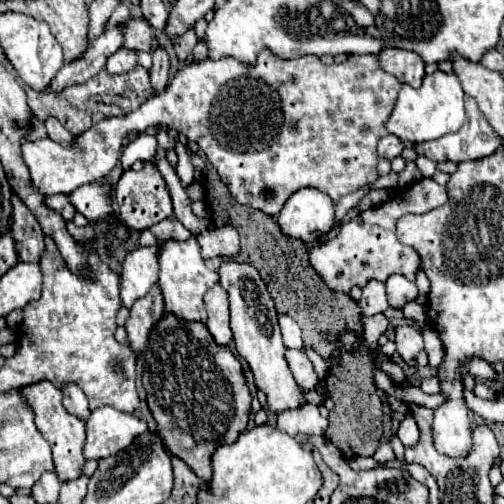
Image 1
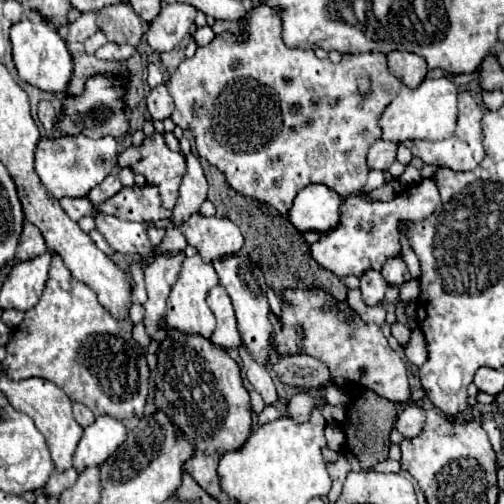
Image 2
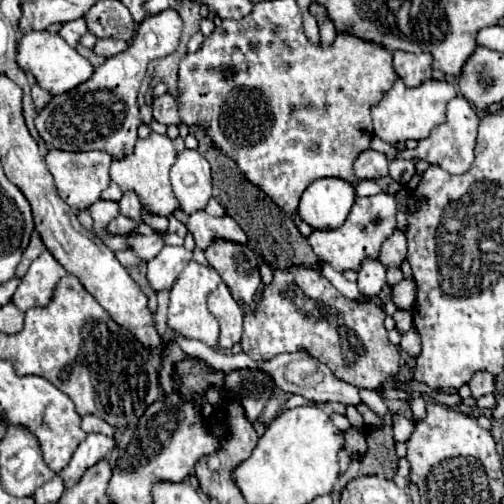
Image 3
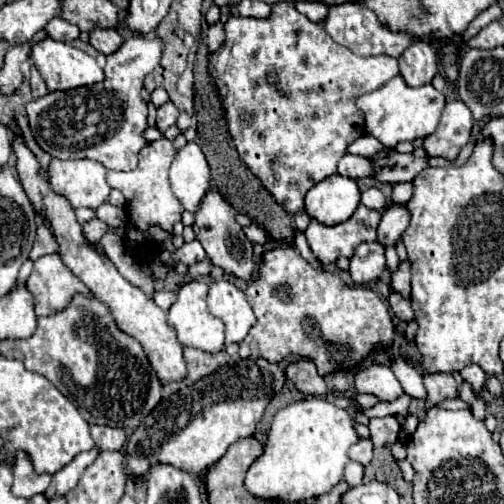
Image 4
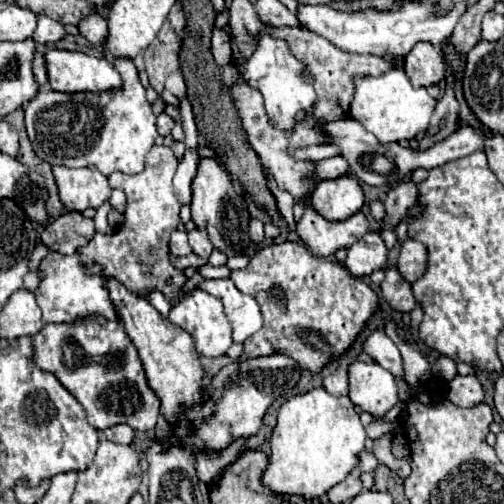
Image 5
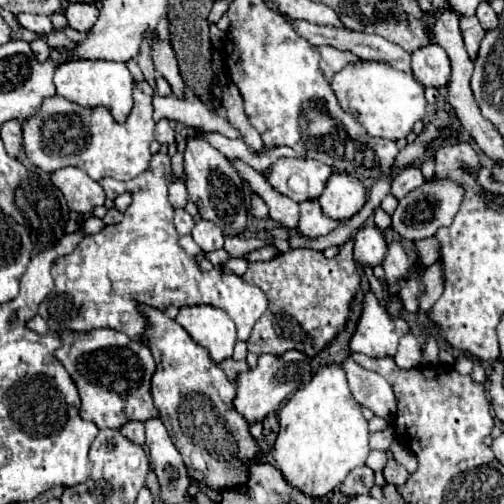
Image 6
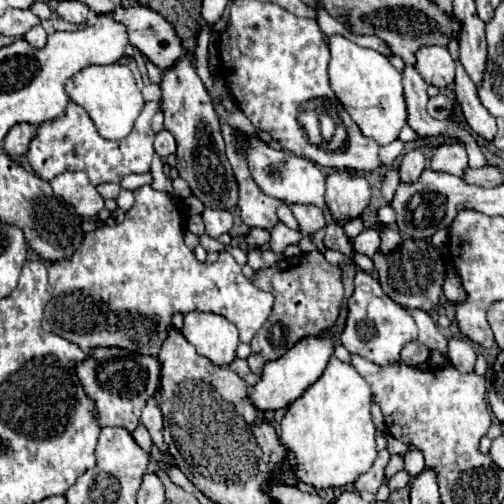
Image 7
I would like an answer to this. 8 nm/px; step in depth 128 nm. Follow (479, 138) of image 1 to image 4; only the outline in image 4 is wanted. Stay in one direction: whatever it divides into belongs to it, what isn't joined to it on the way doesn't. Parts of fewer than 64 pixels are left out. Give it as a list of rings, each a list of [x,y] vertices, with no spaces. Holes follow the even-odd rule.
[[[450,100],[442,112],[436,132],[424,138],[422,148],[428,156],[440,156],[446,160],[456,160],[460,150],[470,138],[474,118],[470,108],[462,100]]]

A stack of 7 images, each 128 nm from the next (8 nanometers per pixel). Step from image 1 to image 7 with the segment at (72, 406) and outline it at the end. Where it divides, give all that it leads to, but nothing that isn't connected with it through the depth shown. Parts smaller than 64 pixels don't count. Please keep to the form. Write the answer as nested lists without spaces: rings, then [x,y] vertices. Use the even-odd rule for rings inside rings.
[[[142,424],[132,432],[132,438],[136,440],[136,444],[138,444],[142,450],[150,452],[150,448],[152,448],[152,440],[150,440],[150,436],[148,436],[148,430],[146,430]]]

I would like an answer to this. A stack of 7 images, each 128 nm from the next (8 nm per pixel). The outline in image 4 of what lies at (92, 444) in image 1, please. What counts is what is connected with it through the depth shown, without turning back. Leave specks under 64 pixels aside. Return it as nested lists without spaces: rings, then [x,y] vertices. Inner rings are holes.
[[[96,446],[92,450],[88,450],[88,452],[80,452],[80,456],[76,456],[70,464],[66,464],[60,472],[52,474],[52,484],[44,492],[46,498],[50,500],[54,496],[66,496],[78,484],[80,476],[96,460],[98,454],[100,454],[100,448],[96,448]]]

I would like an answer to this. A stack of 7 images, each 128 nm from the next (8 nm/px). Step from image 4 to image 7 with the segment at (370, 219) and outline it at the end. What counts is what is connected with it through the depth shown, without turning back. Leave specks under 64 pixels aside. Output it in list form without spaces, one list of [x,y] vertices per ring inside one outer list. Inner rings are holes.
[[[292,204],[292,212],[300,224],[300,232],[304,236],[312,236],[314,232],[326,226],[324,212],[312,204]]]

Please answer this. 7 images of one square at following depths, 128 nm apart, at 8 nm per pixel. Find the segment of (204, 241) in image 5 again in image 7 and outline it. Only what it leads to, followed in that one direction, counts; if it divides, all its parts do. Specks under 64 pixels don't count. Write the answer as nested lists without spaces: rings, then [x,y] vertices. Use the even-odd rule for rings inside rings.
[[[206,208],[202,212],[202,218],[204,218],[206,234],[210,238],[218,238],[218,236],[226,234],[232,228],[232,212],[228,212],[228,210],[212,210],[212,208]]]

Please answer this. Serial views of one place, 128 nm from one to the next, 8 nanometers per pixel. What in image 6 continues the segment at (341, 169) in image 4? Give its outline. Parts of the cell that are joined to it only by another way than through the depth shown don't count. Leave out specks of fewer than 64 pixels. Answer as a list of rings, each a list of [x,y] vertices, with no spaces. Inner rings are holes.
[[[280,158],[274,166],[264,170],[264,174],[274,190],[296,202],[304,202],[322,194],[332,168],[318,160]]]

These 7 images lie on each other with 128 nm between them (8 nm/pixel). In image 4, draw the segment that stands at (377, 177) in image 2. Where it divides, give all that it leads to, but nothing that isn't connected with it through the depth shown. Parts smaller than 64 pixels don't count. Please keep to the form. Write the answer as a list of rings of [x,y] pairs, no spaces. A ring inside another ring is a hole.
[[[370,186],[362,192],[362,204],[368,208],[374,208],[374,210],[382,210],[386,204],[386,196],[376,186]]]

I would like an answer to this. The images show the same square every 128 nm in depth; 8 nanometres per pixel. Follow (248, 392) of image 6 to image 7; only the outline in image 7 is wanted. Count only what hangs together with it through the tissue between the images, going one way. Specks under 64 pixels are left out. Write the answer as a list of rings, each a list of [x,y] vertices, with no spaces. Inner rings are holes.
[[[328,336],[302,338],[284,356],[264,364],[258,382],[252,386],[252,390],[248,394],[250,402],[262,412],[286,408],[290,402],[294,402],[298,396],[302,396],[302,392],[310,384],[314,384],[322,376],[322,372],[324,372],[324,368],[328,364],[328,358],[332,356],[332,352],[334,352],[334,348],[332,348],[332,340]]]

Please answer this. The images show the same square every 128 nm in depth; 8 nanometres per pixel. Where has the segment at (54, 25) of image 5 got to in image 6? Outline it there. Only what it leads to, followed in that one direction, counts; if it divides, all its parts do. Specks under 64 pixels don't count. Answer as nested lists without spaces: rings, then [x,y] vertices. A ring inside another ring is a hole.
[[[18,14],[18,24],[22,24],[22,28],[30,30],[30,32],[36,32],[40,36],[46,36],[54,30],[52,22],[48,16],[38,16],[38,14]]]

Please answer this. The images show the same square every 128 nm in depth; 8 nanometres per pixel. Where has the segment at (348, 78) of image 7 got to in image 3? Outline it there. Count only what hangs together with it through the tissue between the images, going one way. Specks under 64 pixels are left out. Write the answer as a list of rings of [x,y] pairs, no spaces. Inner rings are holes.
[[[398,80],[390,92],[380,100],[380,104],[376,108],[372,108],[372,118],[374,118],[374,134],[378,138],[382,138],[384,142],[390,144],[398,144],[398,142],[406,142],[406,140],[422,140],[428,138],[432,128],[436,128],[436,124],[444,124],[444,116],[446,116],[446,104],[456,96],[456,88],[442,80],[426,80],[424,84],[416,86],[416,88],[408,88],[404,86],[402,80]]]

